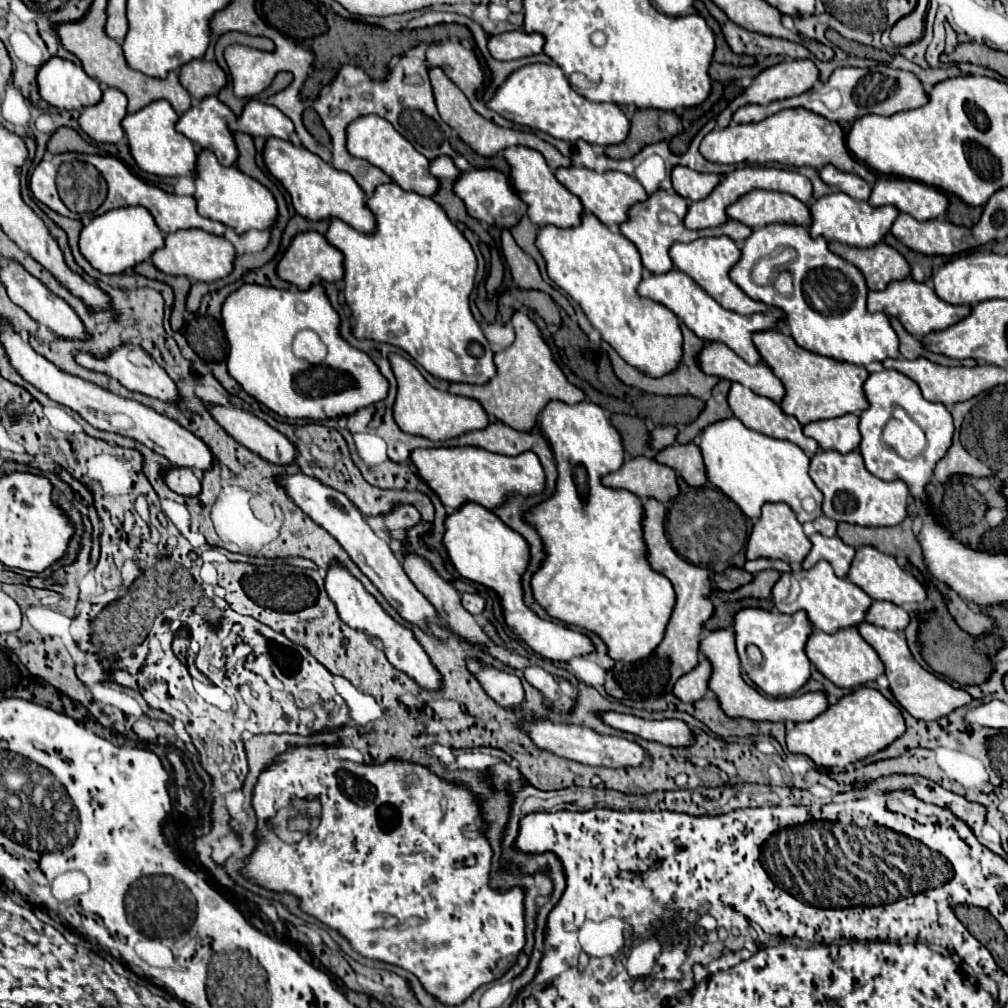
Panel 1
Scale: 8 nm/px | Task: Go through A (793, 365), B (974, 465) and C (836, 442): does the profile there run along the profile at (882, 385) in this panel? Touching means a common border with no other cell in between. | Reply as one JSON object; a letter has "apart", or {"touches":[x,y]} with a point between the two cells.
{"A":{"touches":[864,394]},"B":{"touches":[946,450]},"C":{"touches":[858,430]}}

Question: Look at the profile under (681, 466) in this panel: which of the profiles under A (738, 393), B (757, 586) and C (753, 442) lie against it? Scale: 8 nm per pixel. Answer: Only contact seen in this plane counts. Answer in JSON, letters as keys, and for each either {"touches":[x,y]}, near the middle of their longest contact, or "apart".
{"A":"apart","B":"apart","C":{"touches":[702,461]}}

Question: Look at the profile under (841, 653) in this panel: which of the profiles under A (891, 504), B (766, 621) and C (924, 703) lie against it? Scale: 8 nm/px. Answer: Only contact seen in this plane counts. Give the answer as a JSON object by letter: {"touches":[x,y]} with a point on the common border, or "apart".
{"A":"apart","B":{"touches":[805,651]},"C":{"touches":[872,647]}}

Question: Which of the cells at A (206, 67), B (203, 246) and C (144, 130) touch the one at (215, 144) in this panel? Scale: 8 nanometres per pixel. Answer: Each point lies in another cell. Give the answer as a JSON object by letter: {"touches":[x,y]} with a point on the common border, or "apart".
{"A":{"touches":[205,96]},"B":"apart","C":{"touches":[184,134]}}

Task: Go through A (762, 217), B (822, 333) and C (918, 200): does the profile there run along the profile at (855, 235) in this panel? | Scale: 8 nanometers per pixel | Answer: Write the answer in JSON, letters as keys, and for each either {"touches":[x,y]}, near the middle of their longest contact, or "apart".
{"A":{"touches":[810,215]},"B":{"touches":[815,237]},"C":{"touches":[882,205]}}

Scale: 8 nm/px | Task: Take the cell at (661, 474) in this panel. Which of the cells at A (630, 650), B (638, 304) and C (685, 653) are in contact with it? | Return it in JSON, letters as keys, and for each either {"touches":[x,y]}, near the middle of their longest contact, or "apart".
{"A":{"touches":[618,488]},"B":"apart","C":{"touches":[655,500]}}

